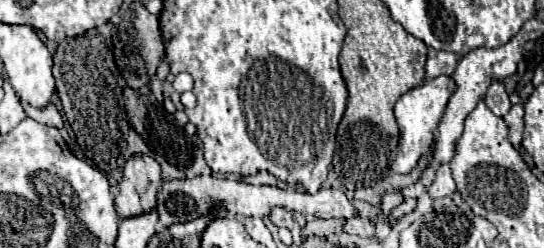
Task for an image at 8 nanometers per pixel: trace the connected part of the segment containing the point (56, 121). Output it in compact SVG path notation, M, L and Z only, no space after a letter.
M23 104L23 108L25 108L25 114L29 116L29 118L33 118L33 120L37 120L37 122L41 122L41 124L47 124L47 126L55 126L55 128L61 128L63 126L63 120L61 120L61 114L59 114L59 110L53 106L53 104L49 104L47 108L33 108L33 106L29 106L29 104Z

